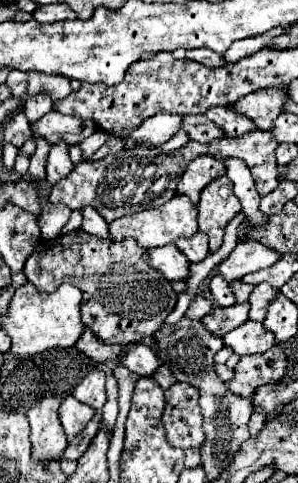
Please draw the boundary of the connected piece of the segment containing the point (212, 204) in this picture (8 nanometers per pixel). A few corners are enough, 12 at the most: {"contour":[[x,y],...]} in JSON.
{"contour":[[221,175],[201,191],[199,231],[217,251],[241,211]]}

